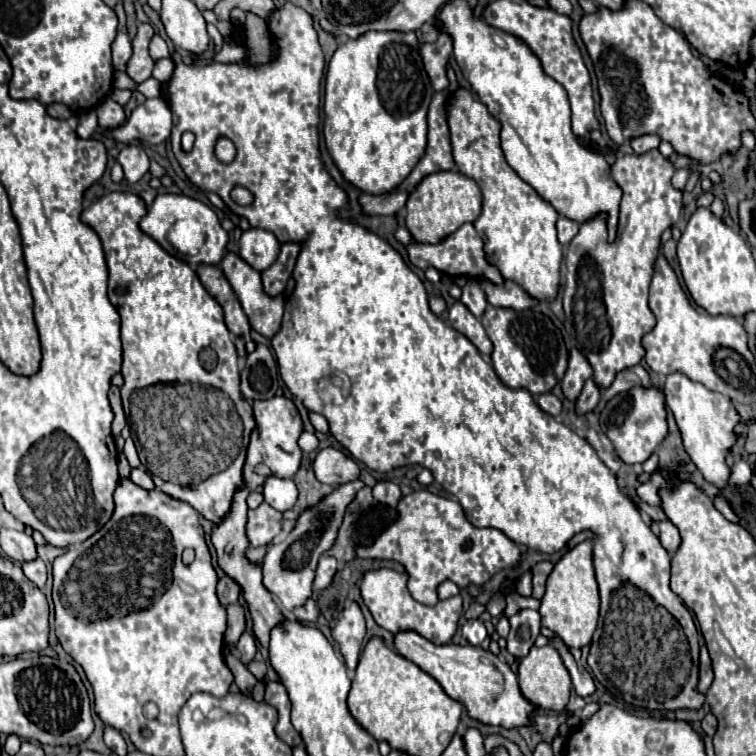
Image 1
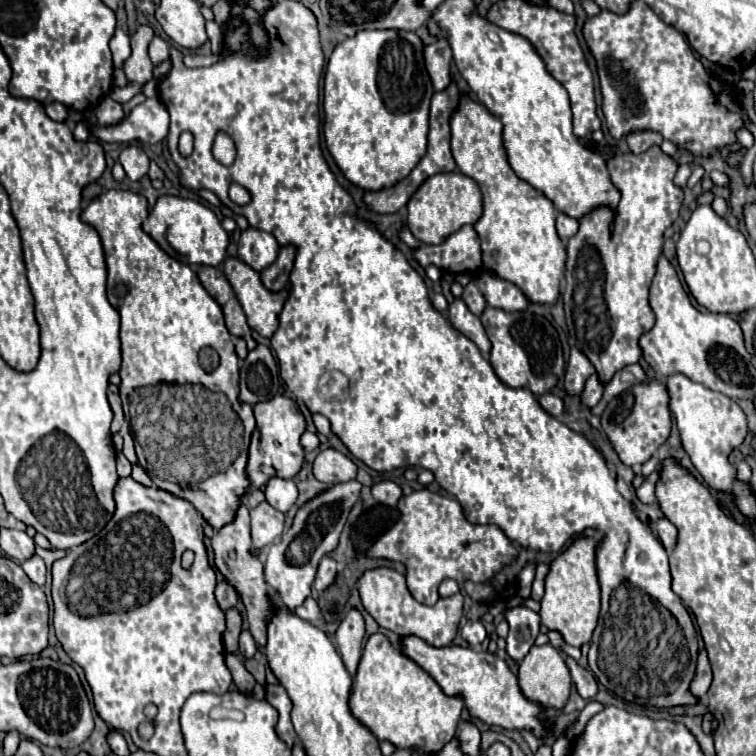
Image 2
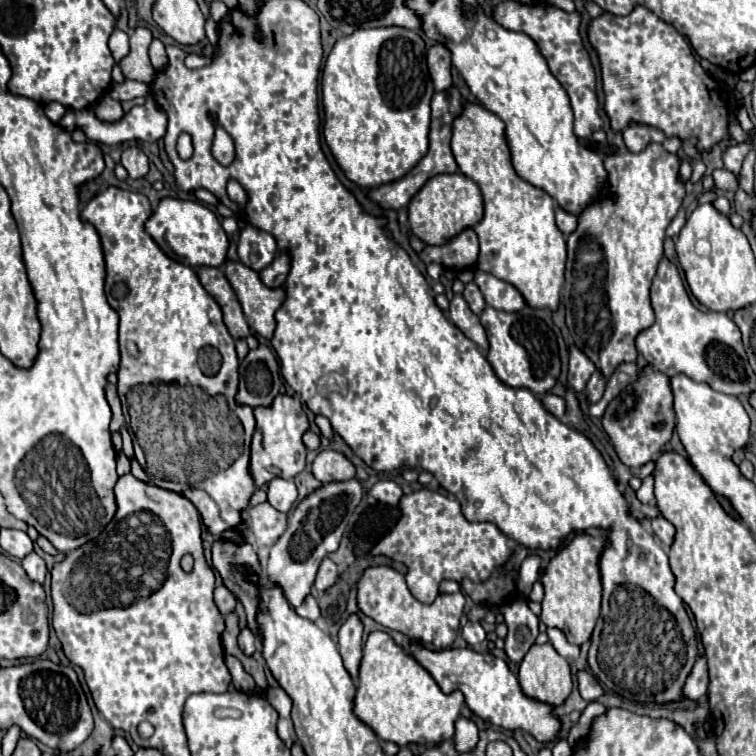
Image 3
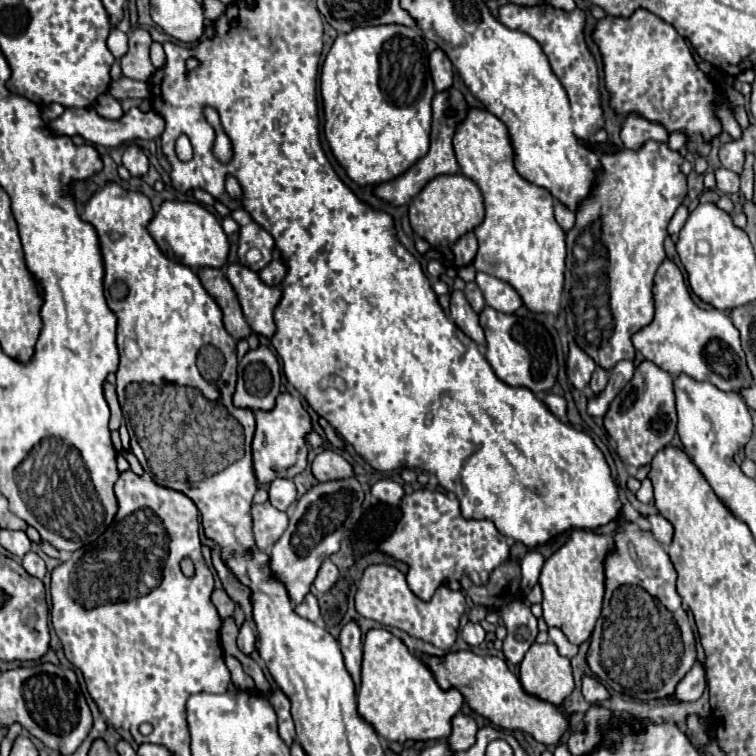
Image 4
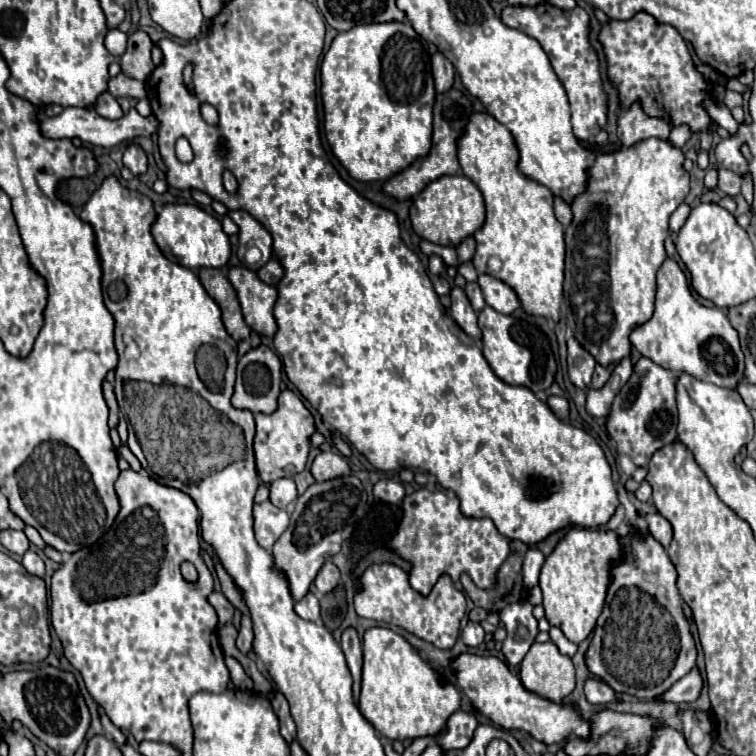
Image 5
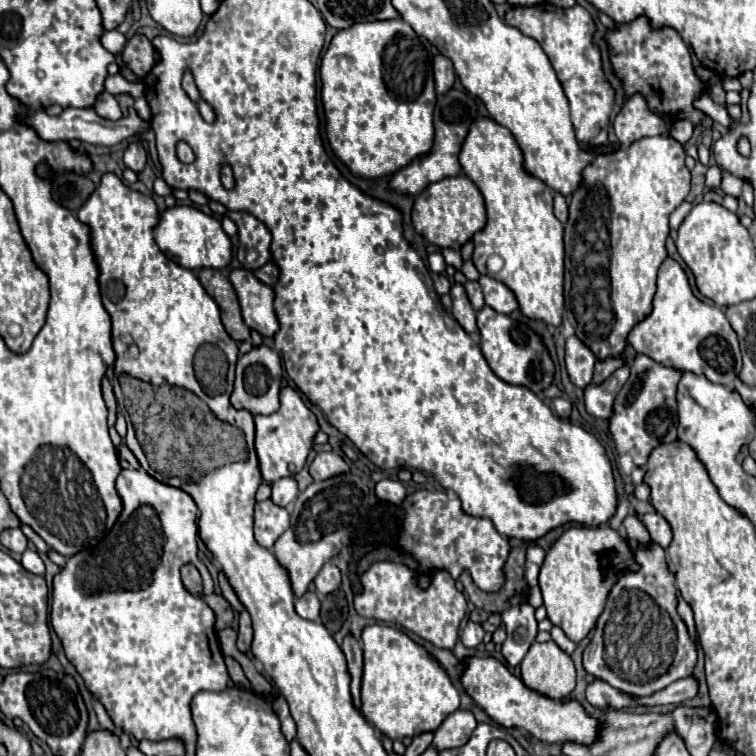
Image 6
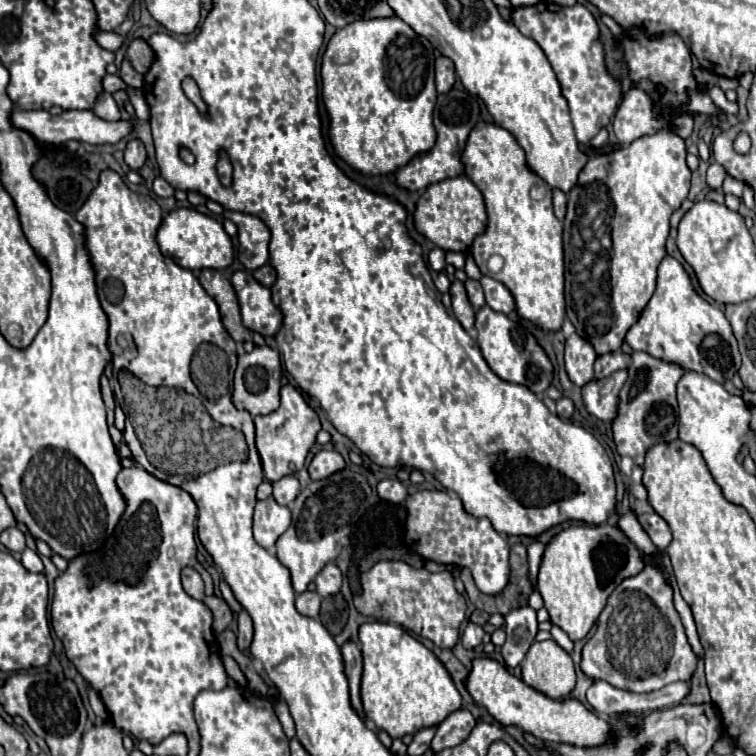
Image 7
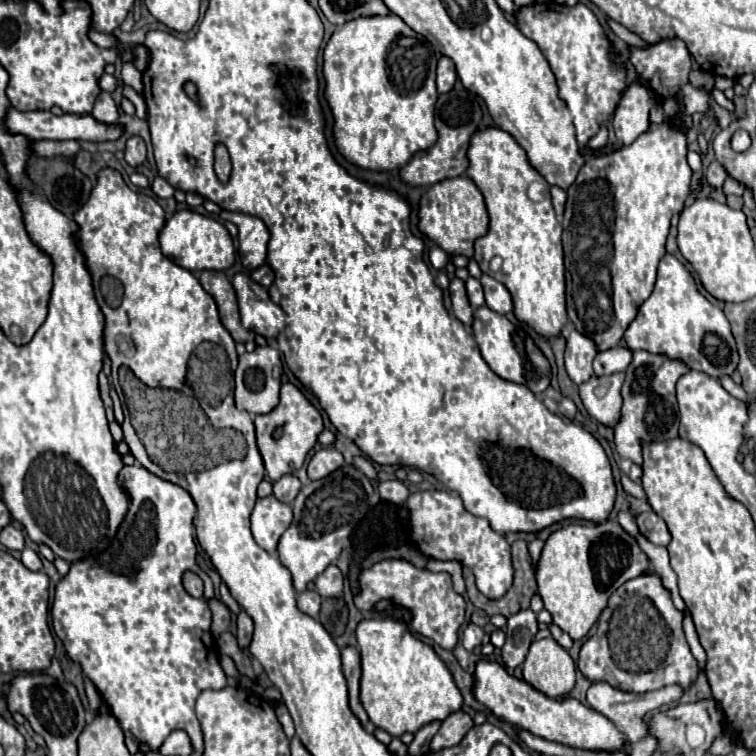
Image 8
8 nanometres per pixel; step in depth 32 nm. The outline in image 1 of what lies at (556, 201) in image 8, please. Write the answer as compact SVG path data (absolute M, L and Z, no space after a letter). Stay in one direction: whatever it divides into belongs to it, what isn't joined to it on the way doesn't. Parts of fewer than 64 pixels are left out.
M560 216L558 222L556 222L556 228L558 228L558 240L562 244L568 244L576 234L578 234L578 222L576 220L570 220L566 216Z

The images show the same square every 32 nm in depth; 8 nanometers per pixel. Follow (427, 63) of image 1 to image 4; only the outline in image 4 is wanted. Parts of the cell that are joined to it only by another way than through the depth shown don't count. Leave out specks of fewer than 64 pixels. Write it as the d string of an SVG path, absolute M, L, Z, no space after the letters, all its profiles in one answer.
M436 48L430 54L430 72L432 72L432 78L434 78L436 92L444 92L452 86L454 68L452 68L452 62L448 60L448 56L440 48Z

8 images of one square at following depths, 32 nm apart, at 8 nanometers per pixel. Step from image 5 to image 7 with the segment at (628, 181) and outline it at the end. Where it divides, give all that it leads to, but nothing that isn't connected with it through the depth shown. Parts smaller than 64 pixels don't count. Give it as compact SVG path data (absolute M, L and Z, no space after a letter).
M666 126L664 130L658 130L656 134L650 136L640 136L638 140L634 140L630 146L614 150L610 154L600 154L594 156L586 162L586 166L582 168L576 186L568 192L568 210L566 210L566 218L564 218L564 260L566 267L565 290L566 290L566 314L570 318L570 322L574 324L576 332L582 338L588 338L596 350L596 354L606 354L612 350L618 350L624 342L624 336L628 332L628 328L638 320L640 312L644 310L646 302L650 300L650 296L654 294L656 288L656 268L660 264L660 260L666 256L666 238L668 238L668 228L670 228L670 216L674 210L680 208L680 204L686 200L690 190L690 168L686 164L686 144L684 140L670 128Z

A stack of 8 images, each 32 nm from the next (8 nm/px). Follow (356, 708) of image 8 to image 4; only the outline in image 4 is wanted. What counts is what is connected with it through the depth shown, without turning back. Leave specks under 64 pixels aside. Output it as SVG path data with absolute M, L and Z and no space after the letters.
M350 622L340 632L340 650L344 654L344 662L348 672L354 678L356 690L360 688L360 664L362 664L362 636L356 622Z

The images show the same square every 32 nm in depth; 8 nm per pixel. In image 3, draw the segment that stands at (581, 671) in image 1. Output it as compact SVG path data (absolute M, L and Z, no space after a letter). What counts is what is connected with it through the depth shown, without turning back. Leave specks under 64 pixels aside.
M578 672L578 688L580 688L580 694L586 702L594 702L604 694L602 686L598 684L598 680L590 672Z

